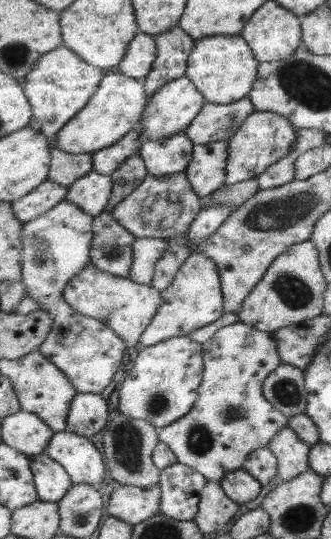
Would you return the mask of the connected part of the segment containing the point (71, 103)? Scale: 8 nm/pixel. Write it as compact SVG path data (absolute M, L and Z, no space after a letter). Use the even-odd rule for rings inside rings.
M65 45L43 55L33 71L21 80L34 111L29 127L50 139L57 138L63 126L71 122L96 94L105 76L99 66L86 63L76 51Z

